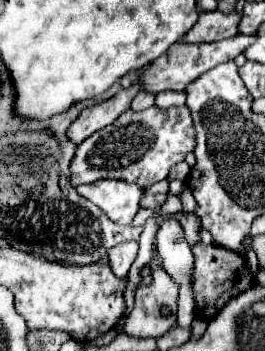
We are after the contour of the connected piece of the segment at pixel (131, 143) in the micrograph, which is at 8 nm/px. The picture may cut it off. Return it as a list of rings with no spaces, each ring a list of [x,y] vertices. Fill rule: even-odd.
[[[151,106],[143,112],[123,112],[111,126],[101,128],[95,136],[77,146],[71,160],[71,184],[91,184],[101,178],[113,178],[133,182],[141,188],[151,186],[167,178],[169,170],[183,162],[189,152],[195,150],[195,126],[187,106],[159,108]]]

